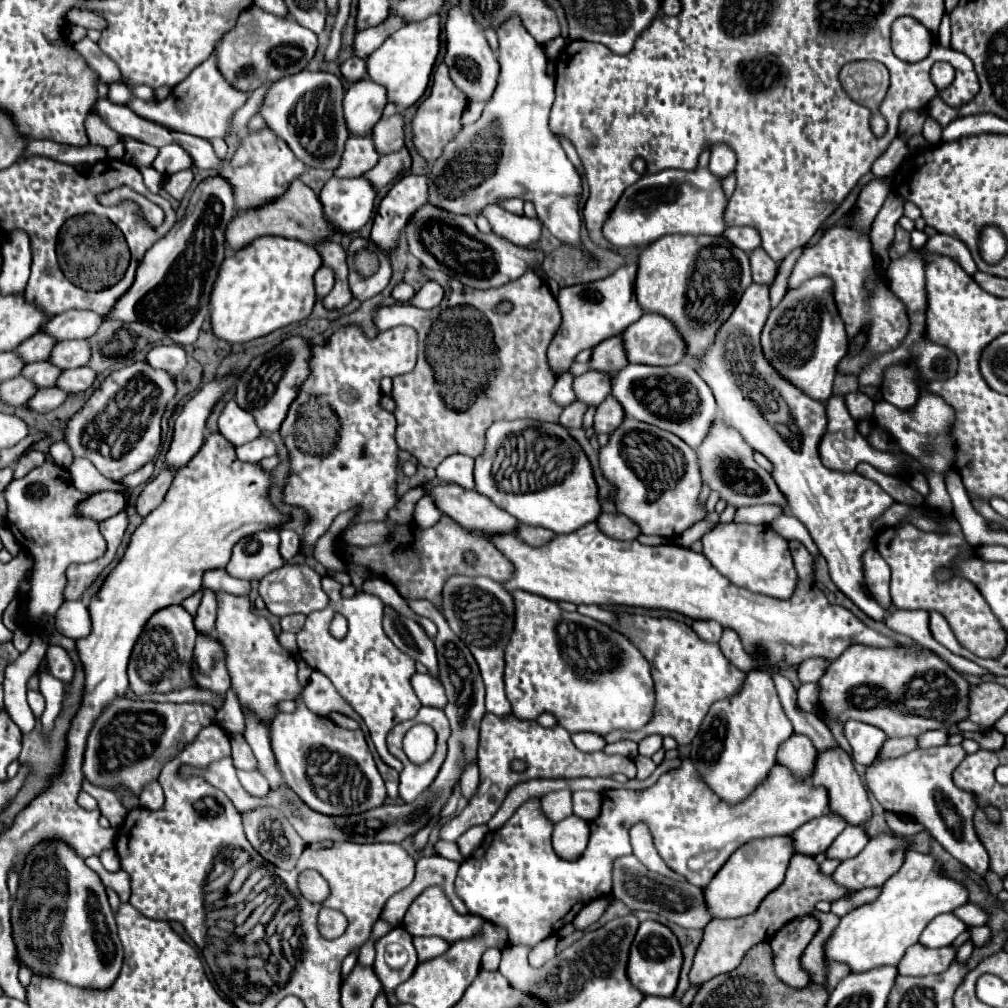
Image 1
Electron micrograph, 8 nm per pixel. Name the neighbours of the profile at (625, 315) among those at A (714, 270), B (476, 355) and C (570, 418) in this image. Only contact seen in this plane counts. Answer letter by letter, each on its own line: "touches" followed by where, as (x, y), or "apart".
A: touches (634, 288)
B: touches (553, 336)
C: apart

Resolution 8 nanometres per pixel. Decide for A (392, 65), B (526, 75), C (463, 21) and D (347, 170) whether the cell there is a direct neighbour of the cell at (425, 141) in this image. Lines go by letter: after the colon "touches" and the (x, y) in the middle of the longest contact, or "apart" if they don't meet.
A: touches (421, 98)
B: touches (447, 144)
C: touches (454, 83)
D: apart

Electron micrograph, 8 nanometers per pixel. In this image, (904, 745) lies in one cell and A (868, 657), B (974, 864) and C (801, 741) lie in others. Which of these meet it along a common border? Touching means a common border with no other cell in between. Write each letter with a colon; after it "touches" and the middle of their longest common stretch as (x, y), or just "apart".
A: touches (901, 737)
B: touches (897, 757)
C: apart

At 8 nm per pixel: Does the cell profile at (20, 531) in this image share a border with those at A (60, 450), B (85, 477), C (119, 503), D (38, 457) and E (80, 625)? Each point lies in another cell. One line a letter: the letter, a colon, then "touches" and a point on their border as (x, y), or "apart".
A: touches (60, 465)
B: touches (74, 485)
C: touches (84, 516)
D: touches (29, 471)
E: touches (59, 608)

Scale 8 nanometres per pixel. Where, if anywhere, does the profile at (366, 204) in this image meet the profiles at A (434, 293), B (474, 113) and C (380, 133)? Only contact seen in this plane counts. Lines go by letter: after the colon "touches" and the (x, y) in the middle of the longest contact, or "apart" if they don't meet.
A: apart
B: apart
C: apart

